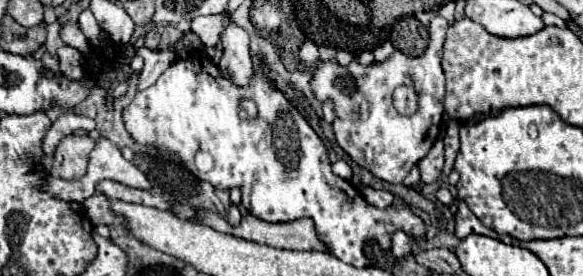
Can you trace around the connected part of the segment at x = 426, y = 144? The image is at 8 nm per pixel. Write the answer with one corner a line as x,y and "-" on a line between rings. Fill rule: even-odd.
434,17
430,23
430,43
422,57
406,57
400,51
394,51
390,59
376,61
372,65
362,65
358,55
354,55
348,67
342,67
336,61
320,61
316,67
310,87
318,101
330,99
334,103
336,119
332,123
338,145
356,161
360,167
368,169
374,177
388,183
402,183
408,171
430,151
434,145
442,113
444,113
444,73
440,67
442,45
446,37
448,21
444,17
-
318,75
340,75
338,79
324,81
-
400,85
416,85
422,91
418,111
404,117
392,105
392,93

